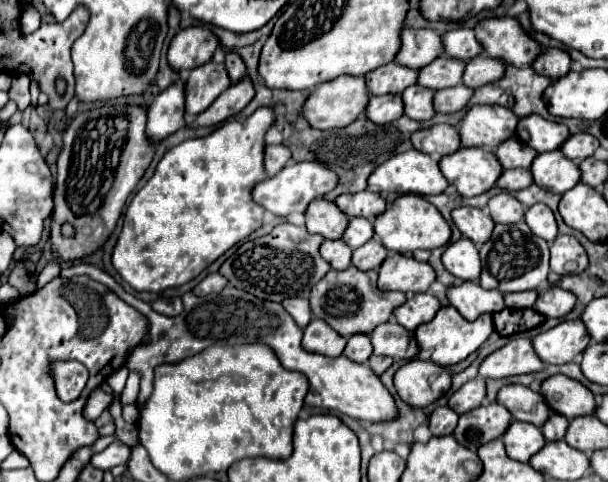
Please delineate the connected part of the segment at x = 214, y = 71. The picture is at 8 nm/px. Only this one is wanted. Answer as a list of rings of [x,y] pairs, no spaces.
[[[210,61],[192,69],[184,87],[186,113],[198,115],[206,111],[212,105],[212,101],[228,87],[230,87],[230,77],[224,65],[216,65]]]

